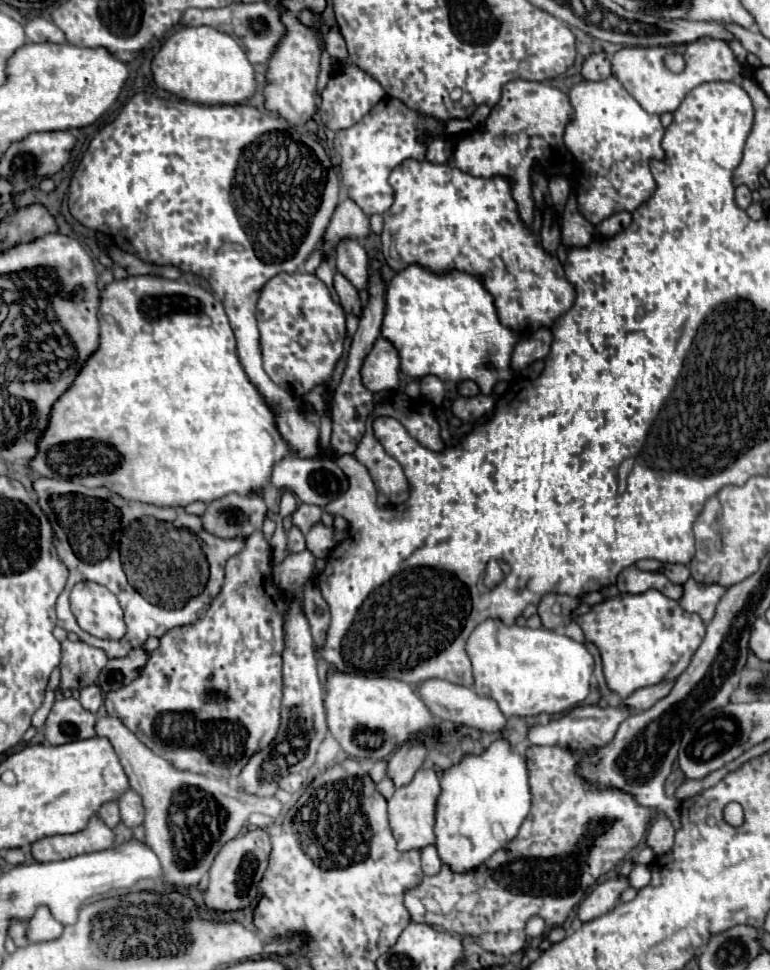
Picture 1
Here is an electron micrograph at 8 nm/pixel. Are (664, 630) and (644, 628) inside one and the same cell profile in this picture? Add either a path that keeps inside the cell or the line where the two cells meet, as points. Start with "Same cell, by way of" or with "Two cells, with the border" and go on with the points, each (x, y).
Same cell, by way of (663, 637), (657, 632)

